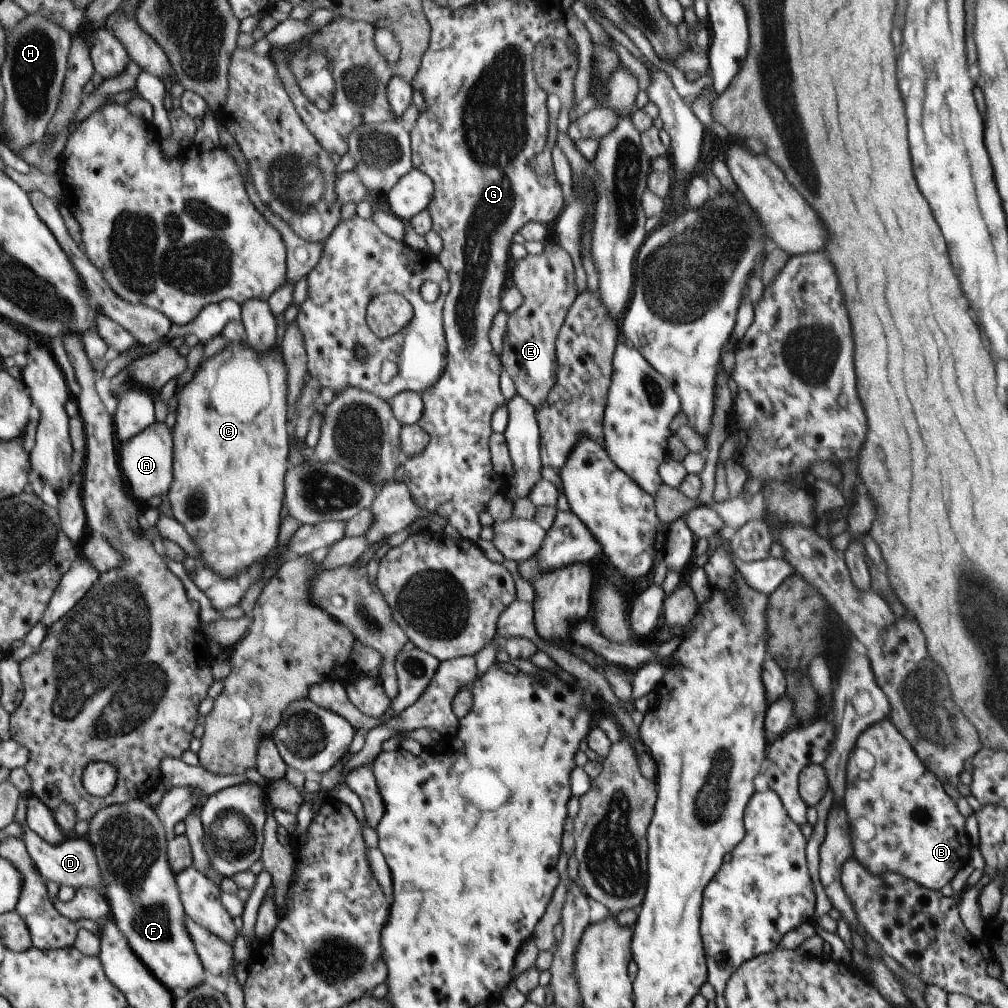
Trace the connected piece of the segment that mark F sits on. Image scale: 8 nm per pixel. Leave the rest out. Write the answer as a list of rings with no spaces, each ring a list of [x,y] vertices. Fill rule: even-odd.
[[[142,798],[127,799],[100,808],[88,820],[85,839],[92,846],[109,905],[109,918],[124,936],[129,948],[147,970],[171,991],[175,986],[189,990],[196,987],[206,975],[195,948],[185,928],[185,911],[179,898],[174,872],[170,869],[167,855],[165,831],[159,817]]]

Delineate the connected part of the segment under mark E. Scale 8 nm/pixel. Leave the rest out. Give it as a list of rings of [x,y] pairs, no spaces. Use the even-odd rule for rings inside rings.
[[[544,243],[541,254],[525,255],[521,260],[511,262],[509,281],[523,297],[523,303],[515,311],[508,314],[507,330],[498,354],[502,370],[513,381],[516,393],[522,396],[532,407],[543,407],[548,399],[549,391],[556,383],[556,338],[565,320],[569,307],[579,292],[576,291],[574,266],[569,253],[559,245]]]

